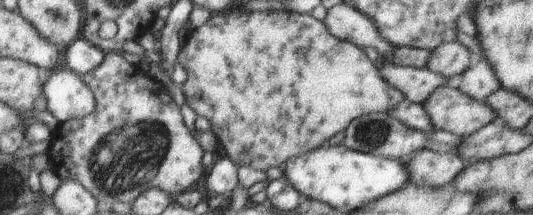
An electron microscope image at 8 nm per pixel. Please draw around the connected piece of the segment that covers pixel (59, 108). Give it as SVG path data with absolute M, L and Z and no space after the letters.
M70 69L53 71L42 92L47 99L46 110L60 123L84 118L96 108L94 91Z

